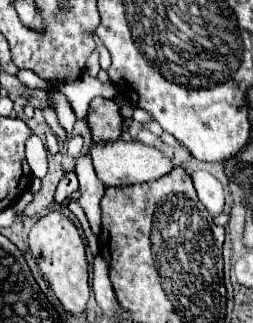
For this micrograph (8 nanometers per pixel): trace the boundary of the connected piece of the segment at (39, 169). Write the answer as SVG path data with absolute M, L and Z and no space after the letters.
M31 136L25 147L26 159L33 176L43 178L47 174L47 150L43 142L37 136Z

